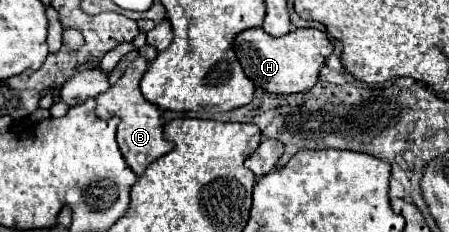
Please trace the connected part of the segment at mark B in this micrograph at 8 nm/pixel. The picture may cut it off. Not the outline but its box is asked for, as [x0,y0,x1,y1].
[96,58,174,176]

